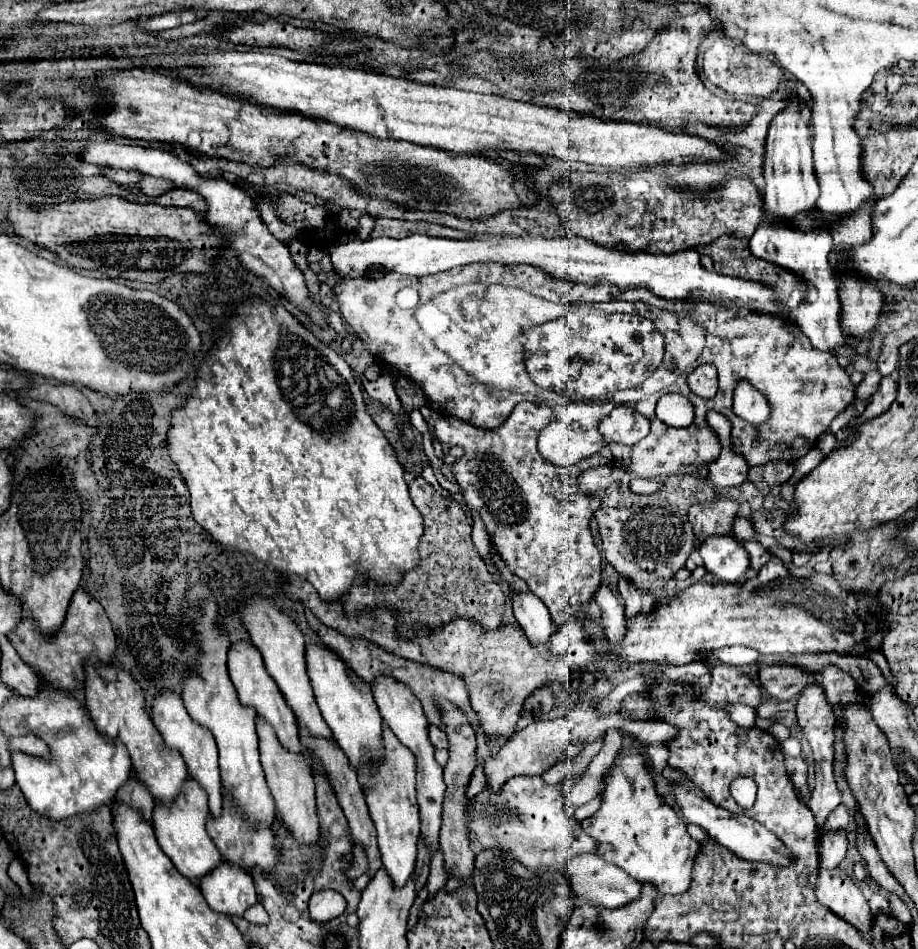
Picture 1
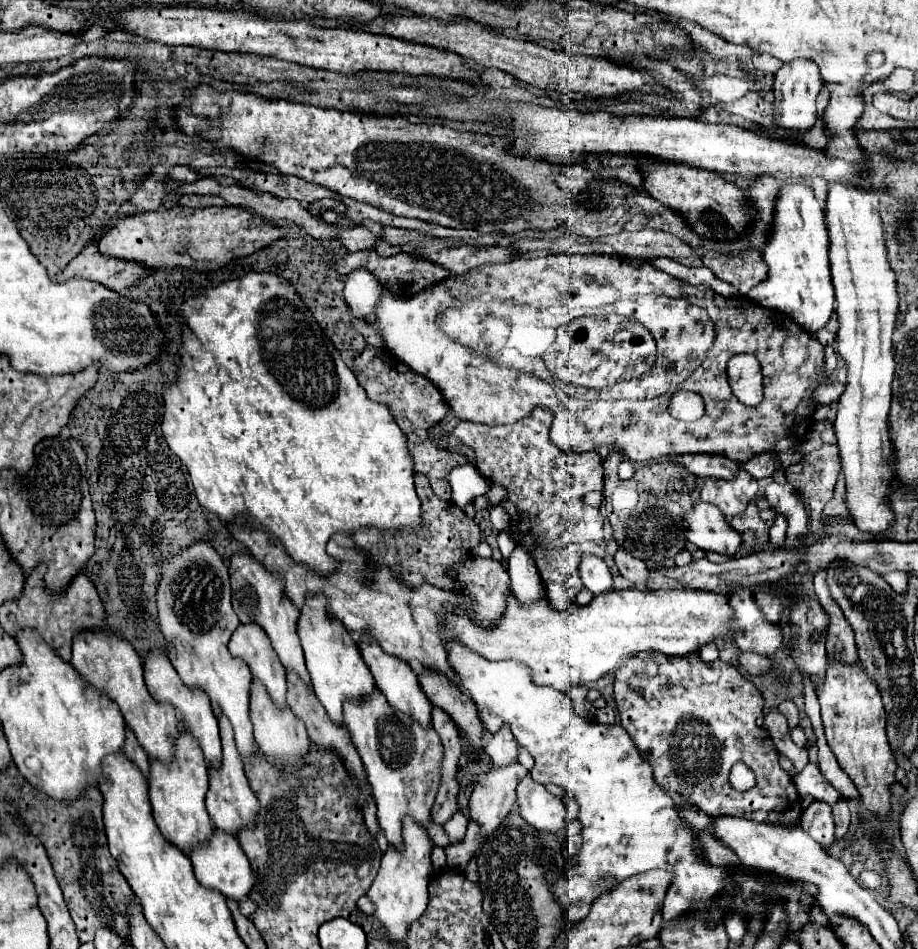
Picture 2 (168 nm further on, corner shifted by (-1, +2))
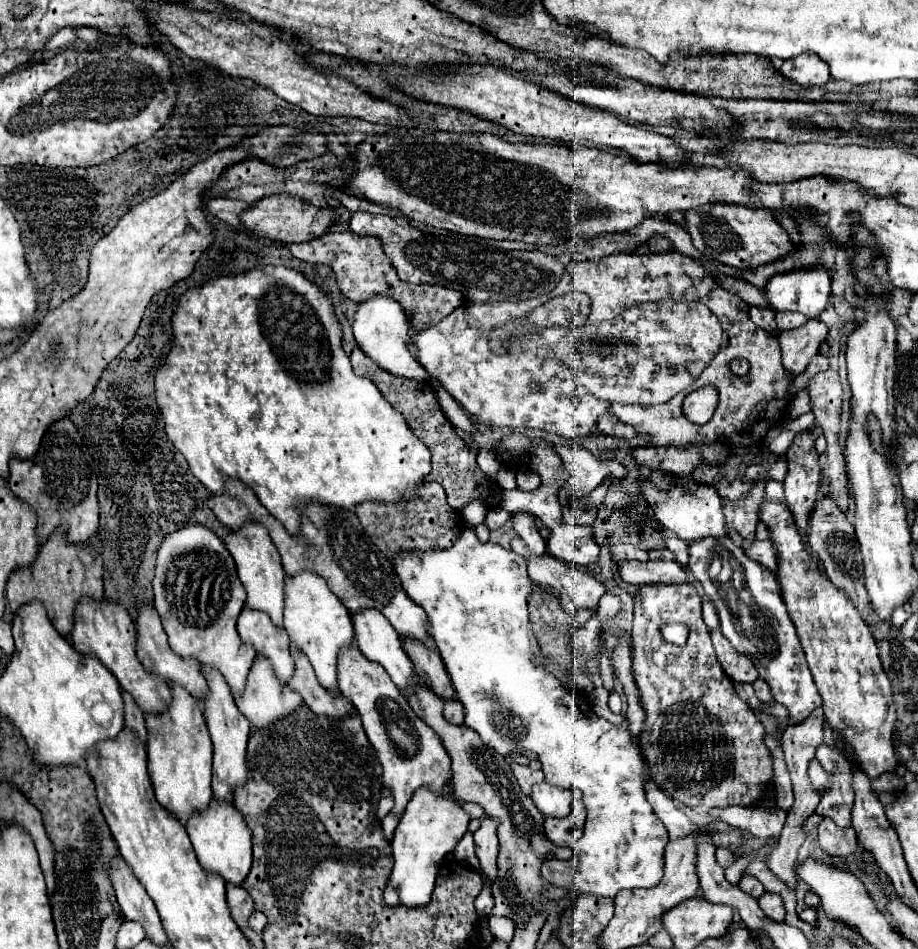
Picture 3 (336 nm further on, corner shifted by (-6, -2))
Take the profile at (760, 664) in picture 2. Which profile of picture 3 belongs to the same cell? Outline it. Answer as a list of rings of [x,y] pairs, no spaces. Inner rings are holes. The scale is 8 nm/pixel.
[[[715,627],[711,631],[711,639],[713,639],[713,647],[715,647],[715,655],[719,665],[723,667],[723,671],[737,683],[751,683],[757,679],[755,673],[755,665],[751,663],[749,657],[743,657],[741,653],[737,653],[731,643],[721,635],[721,629]]]

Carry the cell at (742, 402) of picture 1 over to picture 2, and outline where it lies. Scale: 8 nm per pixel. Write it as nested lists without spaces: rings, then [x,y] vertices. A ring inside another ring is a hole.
[[[752,355],[732,357],[728,363],[728,381],[732,393],[748,407],[760,405],[762,401],[762,371]]]

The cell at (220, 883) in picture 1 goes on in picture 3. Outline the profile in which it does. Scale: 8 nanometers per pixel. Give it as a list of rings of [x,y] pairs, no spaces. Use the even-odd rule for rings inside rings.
[[[211,799],[211,809],[207,809],[207,813],[199,813],[199,817],[189,817],[185,827],[199,863],[207,871],[219,873],[227,883],[241,885],[251,869],[251,831],[235,805],[223,805],[223,801]]]

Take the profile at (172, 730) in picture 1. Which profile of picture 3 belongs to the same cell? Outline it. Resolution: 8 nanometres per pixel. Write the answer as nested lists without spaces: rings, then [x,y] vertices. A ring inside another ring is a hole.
[[[147,605],[147,609],[139,609],[139,617],[135,619],[135,629],[137,629],[137,657],[143,663],[143,667],[147,671],[161,675],[167,683],[183,685],[193,697],[203,699],[203,695],[207,693],[207,681],[199,673],[199,661],[195,661],[193,657],[185,659],[173,653],[173,649],[167,643],[167,633],[159,621],[159,613],[155,611],[153,605]]]

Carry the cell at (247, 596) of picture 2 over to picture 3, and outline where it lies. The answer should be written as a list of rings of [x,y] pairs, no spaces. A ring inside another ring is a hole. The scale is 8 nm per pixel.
[[[247,521],[239,533],[227,533],[223,535],[223,543],[227,545],[229,553],[235,559],[237,565],[237,575],[241,583],[247,589],[247,607],[265,611],[275,625],[283,625],[283,581],[285,581],[285,571],[281,565],[281,557],[271,543],[271,537],[259,521]]]

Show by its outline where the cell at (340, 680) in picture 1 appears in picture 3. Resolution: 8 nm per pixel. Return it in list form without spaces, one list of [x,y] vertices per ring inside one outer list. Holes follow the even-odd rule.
[[[303,569],[303,573],[295,573],[295,577],[287,577],[285,623],[283,625],[285,625],[291,641],[295,645],[299,645],[299,649],[309,657],[319,683],[327,691],[339,693],[337,691],[337,653],[339,653],[339,649],[349,647],[353,643],[353,623],[351,623],[351,613],[347,613],[347,607],[327,589],[327,583],[317,573],[307,573],[307,569]]]

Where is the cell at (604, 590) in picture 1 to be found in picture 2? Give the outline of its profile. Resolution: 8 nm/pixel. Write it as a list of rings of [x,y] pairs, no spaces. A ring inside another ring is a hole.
[[[592,555],[582,557],[580,577],[582,577],[584,587],[586,587],[592,595],[614,591],[612,573],[610,573],[608,565],[606,565],[602,559],[598,559],[598,557],[592,557]]]

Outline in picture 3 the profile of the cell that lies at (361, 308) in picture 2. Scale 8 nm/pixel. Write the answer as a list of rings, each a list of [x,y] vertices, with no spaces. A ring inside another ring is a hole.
[[[375,295],[373,299],[365,301],[359,305],[359,311],[355,313],[353,321],[353,333],[357,345],[381,367],[387,369],[389,373],[395,373],[397,377],[407,377],[407,379],[419,379],[425,381],[427,371],[419,365],[415,357],[411,357],[407,349],[407,333],[409,333],[409,319],[401,305],[389,297]]]

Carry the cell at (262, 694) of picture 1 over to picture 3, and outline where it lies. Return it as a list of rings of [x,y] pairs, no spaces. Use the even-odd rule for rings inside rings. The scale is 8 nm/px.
[[[245,605],[237,619],[237,631],[245,643],[251,643],[255,647],[257,653],[269,657],[281,681],[289,681],[295,663],[289,653],[291,639],[285,629],[275,629],[275,625],[271,625],[271,617],[255,609],[247,609]]]

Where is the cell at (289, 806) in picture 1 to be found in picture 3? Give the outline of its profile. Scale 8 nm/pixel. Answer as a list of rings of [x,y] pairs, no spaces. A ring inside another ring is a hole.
[[[257,655],[253,665],[251,665],[251,673],[247,675],[245,691],[243,691],[243,695],[239,693],[239,701],[237,701],[239,711],[251,721],[251,725],[265,729],[273,721],[289,715],[295,709],[299,709],[301,703],[303,703],[303,699],[299,697],[299,693],[295,693],[287,683],[283,683],[283,681],[279,681],[279,677],[275,677],[275,671],[271,669],[271,663],[267,661],[267,657]]]

